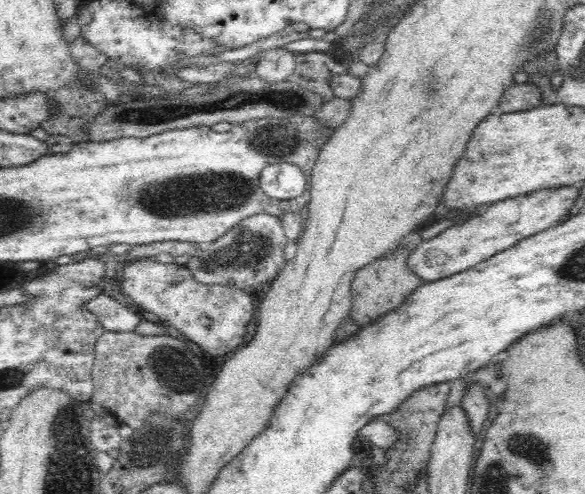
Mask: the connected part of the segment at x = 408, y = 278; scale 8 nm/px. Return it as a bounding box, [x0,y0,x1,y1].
[349,230,424,329]

